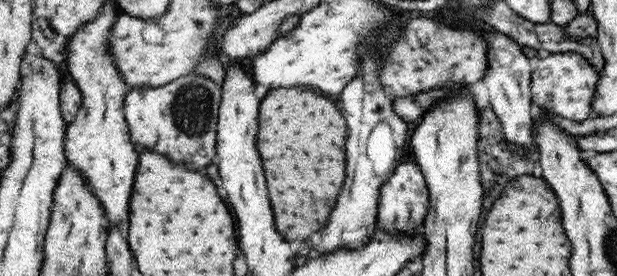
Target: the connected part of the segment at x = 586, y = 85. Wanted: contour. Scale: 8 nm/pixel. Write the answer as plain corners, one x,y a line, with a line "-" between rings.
575,51
540,55
537,67
531,76
531,101
549,114
571,121
582,122
589,118
592,102
599,86
600,74
585,56

